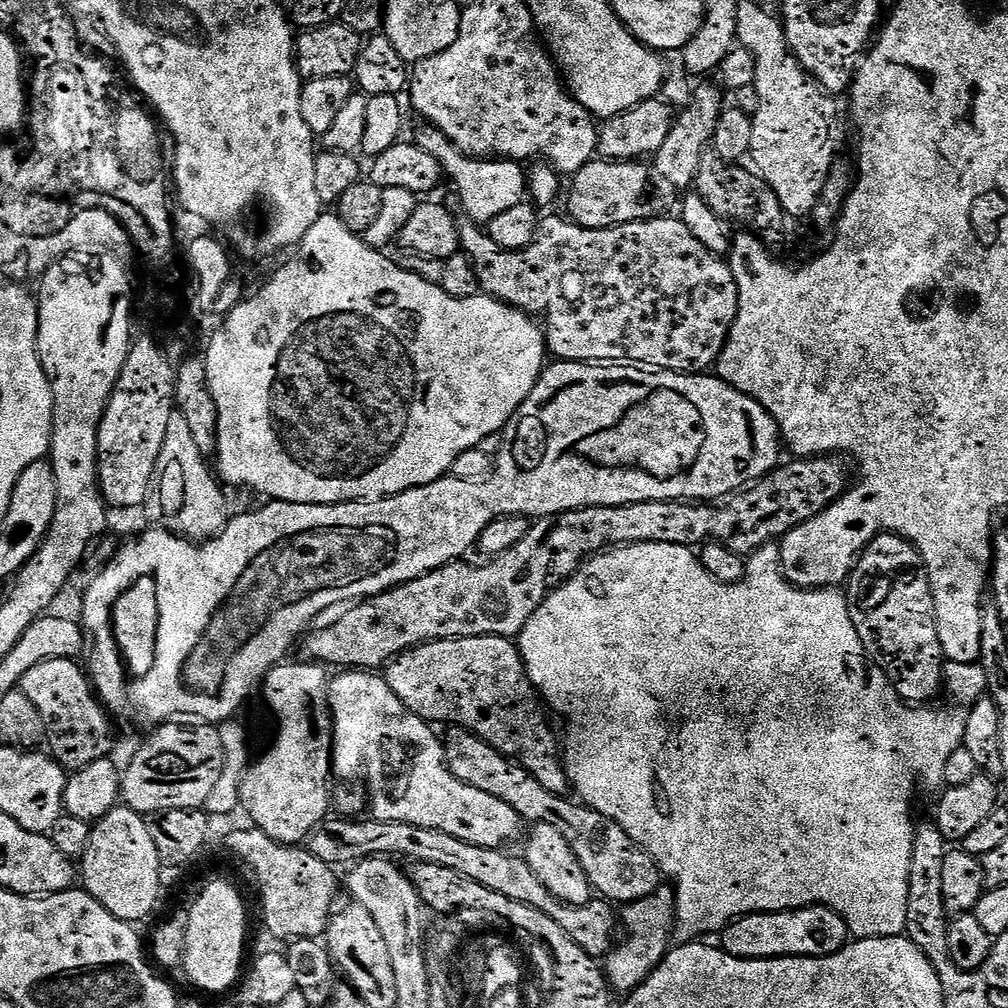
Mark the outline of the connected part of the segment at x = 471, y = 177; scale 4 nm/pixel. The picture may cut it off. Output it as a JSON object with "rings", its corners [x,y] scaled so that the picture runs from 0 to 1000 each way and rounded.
{"rings":[[[419,121],[409,135],[410,140],[417,148],[430,153],[437,161],[439,172],[450,180],[454,190],[456,202],[467,221],[482,224],[499,209],[506,208],[521,199],[524,192],[524,173],[519,164],[513,160],[500,157],[477,157],[462,154],[454,149],[452,143],[444,137],[430,123]]]}

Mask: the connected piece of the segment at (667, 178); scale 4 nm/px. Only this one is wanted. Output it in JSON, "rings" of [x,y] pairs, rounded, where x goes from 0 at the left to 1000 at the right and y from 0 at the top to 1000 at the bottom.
{"rings":[[[698,81],[688,90],[685,103],[674,108],[673,114],[667,120],[665,133],[661,133],[661,139],[656,147],[648,154],[649,171],[667,187],[682,189],[688,182],[692,165],[696,161],[697,151],[704,147],[708,137],[708,129],[712,125],[712,117],[720,106],[719,92],[709,82]]]}

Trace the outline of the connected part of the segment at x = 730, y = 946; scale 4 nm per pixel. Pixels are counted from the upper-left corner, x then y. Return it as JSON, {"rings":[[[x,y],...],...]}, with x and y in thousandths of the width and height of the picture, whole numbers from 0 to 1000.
{"rings":[[[807,899],[789,901],[783,905],[751,905],[749,909],[737,910],[718,922],[716,939],[719,944],[737,952],[767,952],[769,948],[825,948],[842,936],[843,926],[839,915],[822,901]]]}

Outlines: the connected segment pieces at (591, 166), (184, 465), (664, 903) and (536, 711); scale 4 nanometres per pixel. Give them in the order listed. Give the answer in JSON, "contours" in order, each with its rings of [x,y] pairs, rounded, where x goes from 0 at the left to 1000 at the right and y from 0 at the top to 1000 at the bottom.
{"contours":[[[[589,157],[566,176],[563,213],[582,226],[604,226],[646,215],[647,198],[643,195],[645,167],[639,163],[642,162]]],[[[172,406],[165,425],[161,449],[155,459],[159,467],[154,482],[141,502],[141,509],[143,508],[150,521],[194,538],[217,531],[228,515],[228,507],[226,508],[226,498],[221,488],[223,485],[204,460],[204,454],[189,434],[185,415],[178,406]]],[[[657,879],[649,887],[622,898],[618,905],[617,921],[619,925],[623,924],[623,930],[619,934],[616,932],[602,947],[601,967],[604,976],[612,985],[615,983],[616,986],[622,986],[629,983],[665,943],[663,932],[668,932],[669,929],[671,889],[666,880]]],[[[455,631],[449,635],[428,635],[388,656],[383,663],[383,674],[387,685],[420,714],[463,722],[498,749],[511,752],[542,784],[557,788],[564,785],[558,738],[552,735],[552,726],[540,711],[541,699],[528,681],[516,644],[505,632]]]]}

